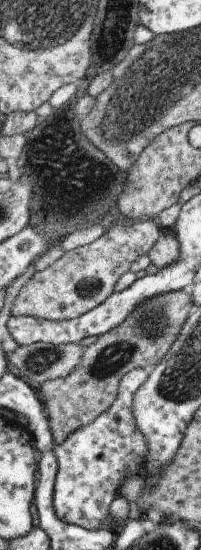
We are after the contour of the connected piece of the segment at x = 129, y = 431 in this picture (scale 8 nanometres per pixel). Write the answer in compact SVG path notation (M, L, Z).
M134 369L123 376L118 385L118 392L115 400L108 405L108 410L103 411L97 419L83 427L78 427L66 436L60 443L52 445L52 452L57 462L57 475L54 481L53 505L57 517L66 524L78 525L83 529L94 531L105 521L110 514L111 502L119 496L117 487L120 480L126 474L137 470L138 474L144 476L142 460L147 455L144 437L139 433L130 408L134 393L141 387L141 384L148 378L149 372L145 369Z

